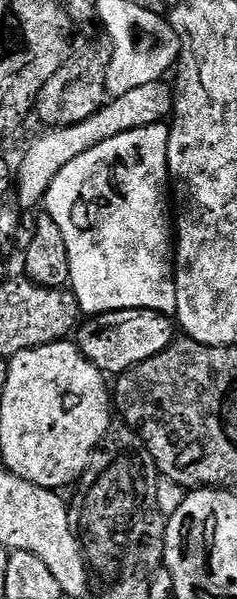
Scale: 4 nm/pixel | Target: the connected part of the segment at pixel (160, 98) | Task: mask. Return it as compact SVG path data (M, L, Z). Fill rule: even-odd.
M159 81L152 85L140 85L140 89L132 89L132 93L124 93L124 97L110 99L88 121L80 121L76 125L56 127L47 130L47 135L36 140L26 151L22 159L22 168L16 171L16 195L18 191L17 206L22 209L34 209L43 202L56 175L68 161L76 161L80 153L88 153L96 145L104 141L112 141L112 137L120 137L120 133L128 133L132 129L144 129L148 125L169 120L176 106L176 95L170 92L169 82Z

